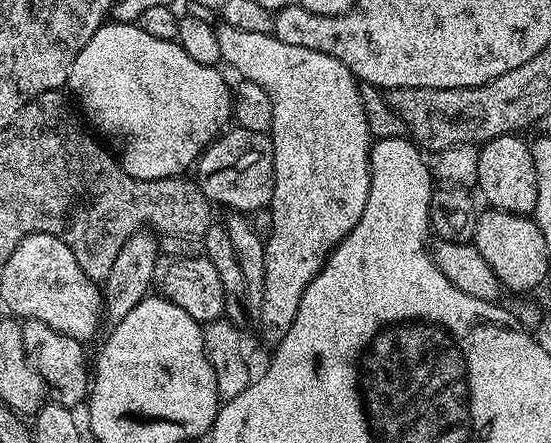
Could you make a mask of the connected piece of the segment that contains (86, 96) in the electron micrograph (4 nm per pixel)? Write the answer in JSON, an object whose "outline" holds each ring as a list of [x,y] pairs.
{"outline":[[[128,20],[112,21],[105,21],[98,32],[86,40],[86,48],[78,52],[70,68],[67,89],[78,106],[80,101],[83,117],[96,125],[95,133],[107,143],[120,167],[130,176],[138,180],[158,180],[183,175],[195,167],[200,155],[229,125],[233,117],[233,91],[224,83],[217,67],[198,64],[198,60],[186,56],[179,42],[154,40],[154,36],[146,36],[138,24]]]}

